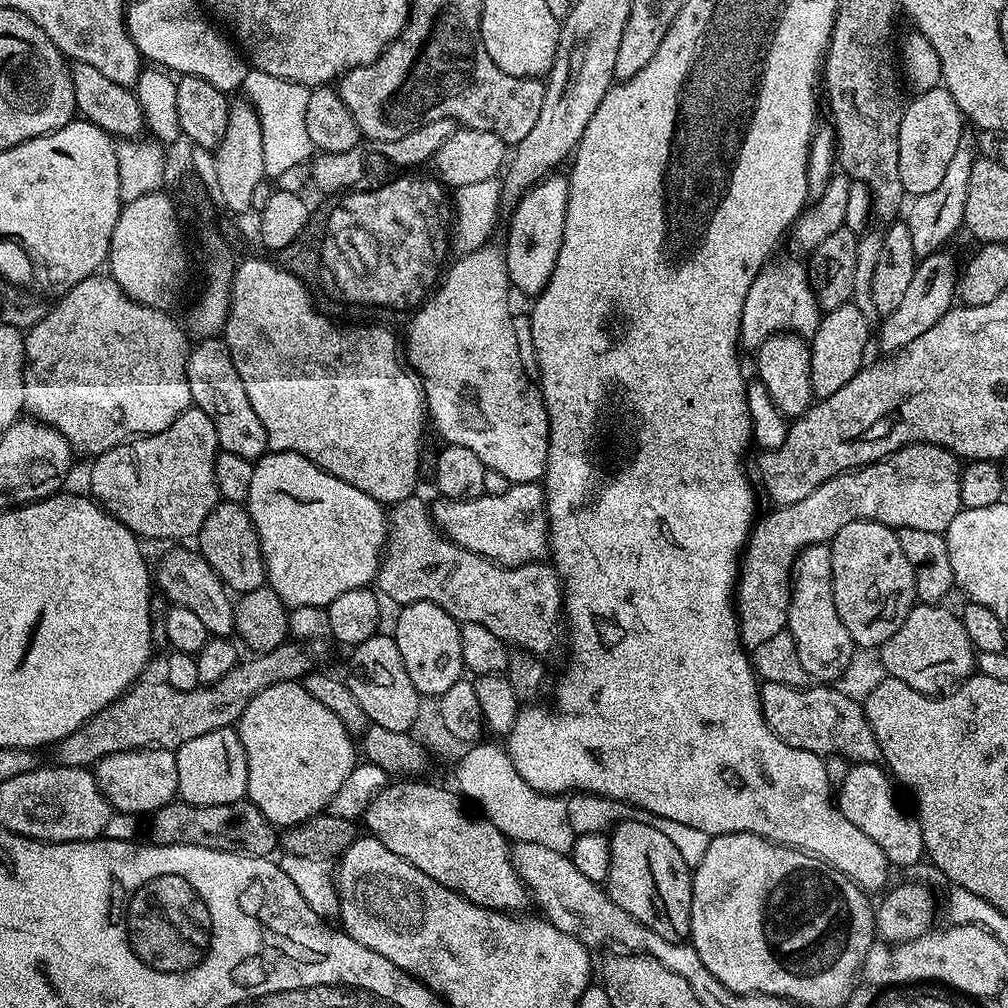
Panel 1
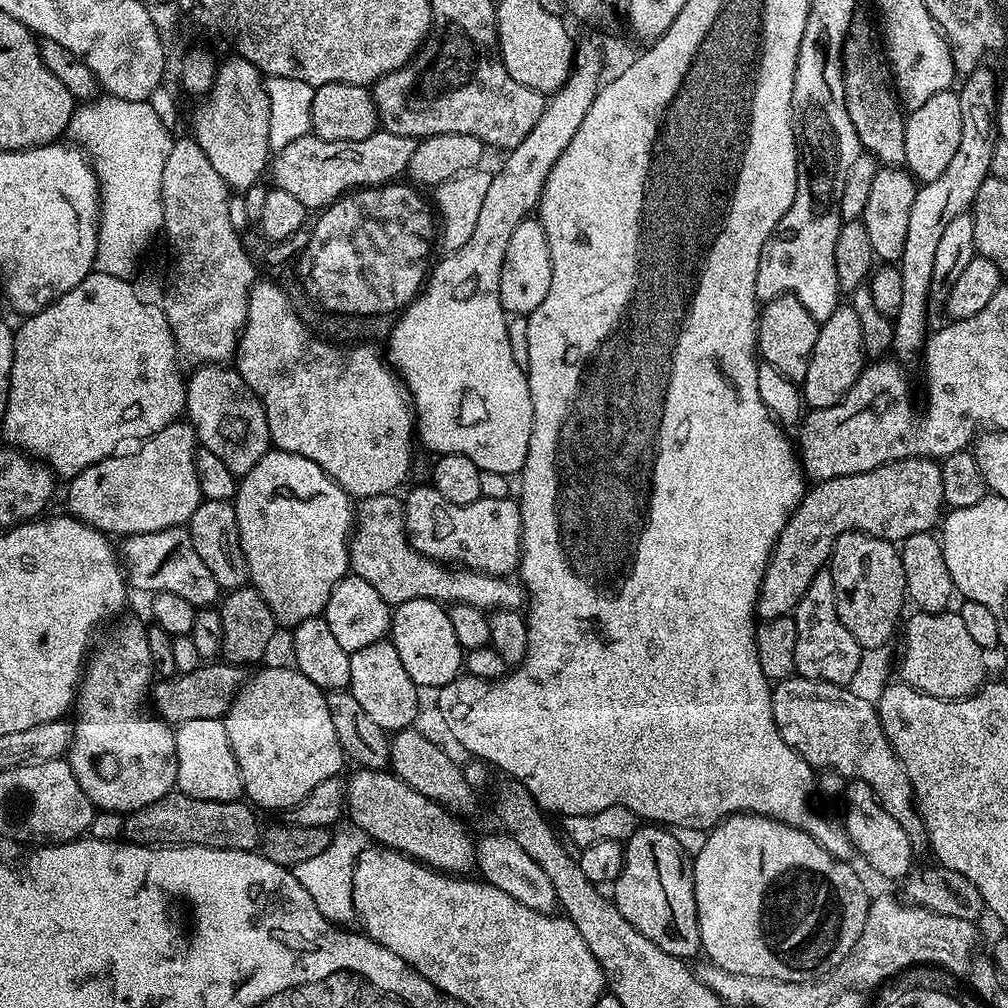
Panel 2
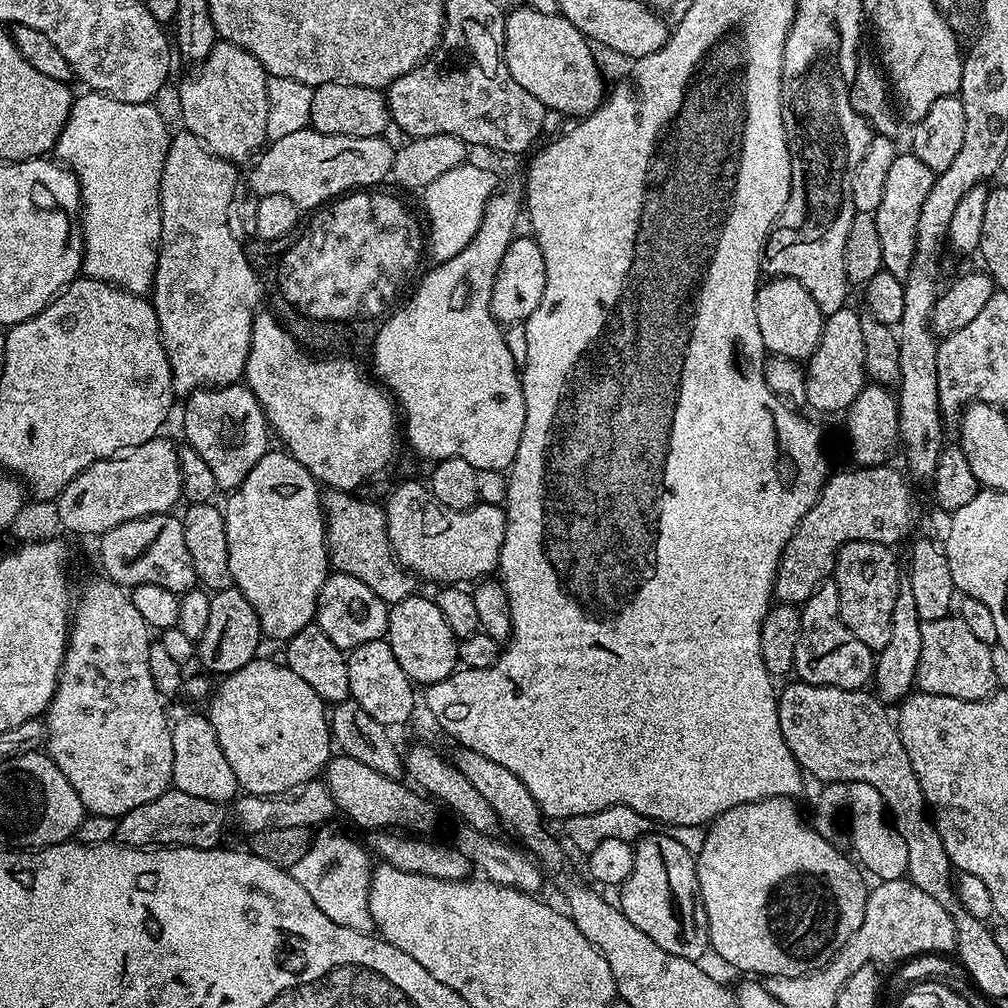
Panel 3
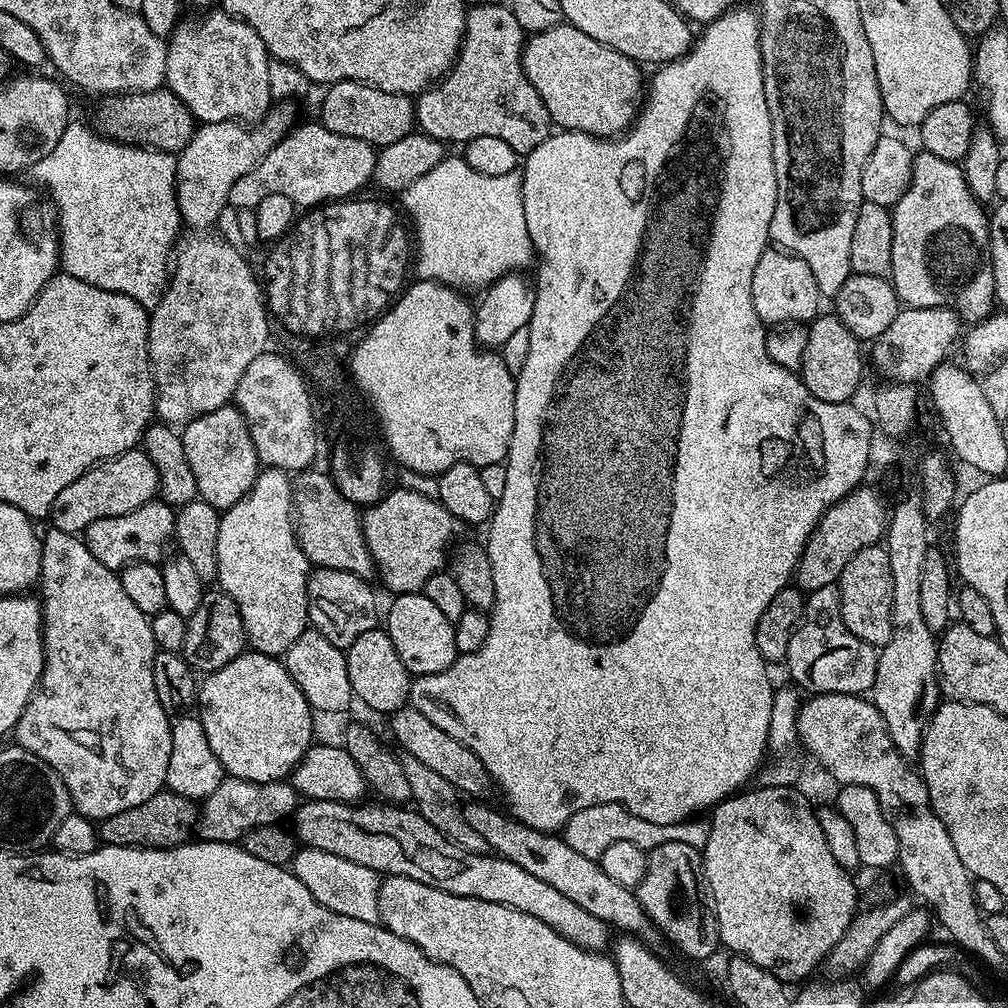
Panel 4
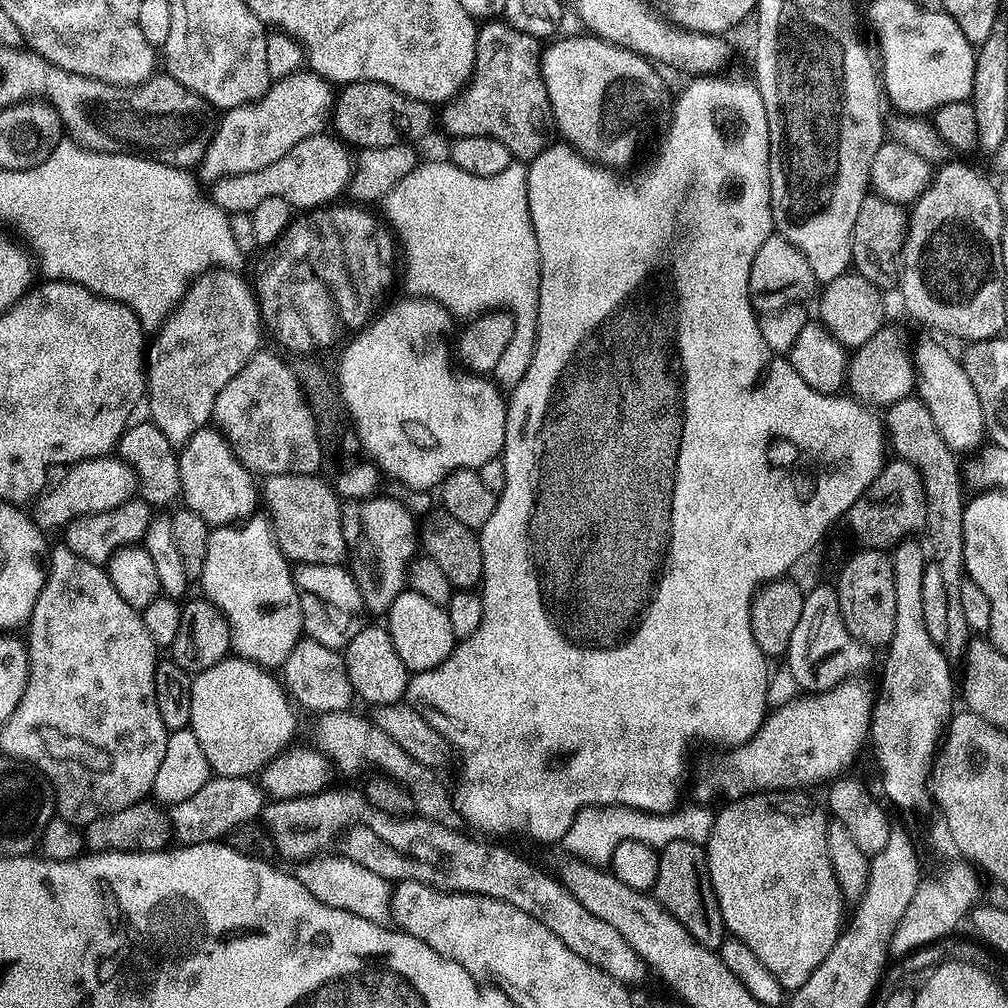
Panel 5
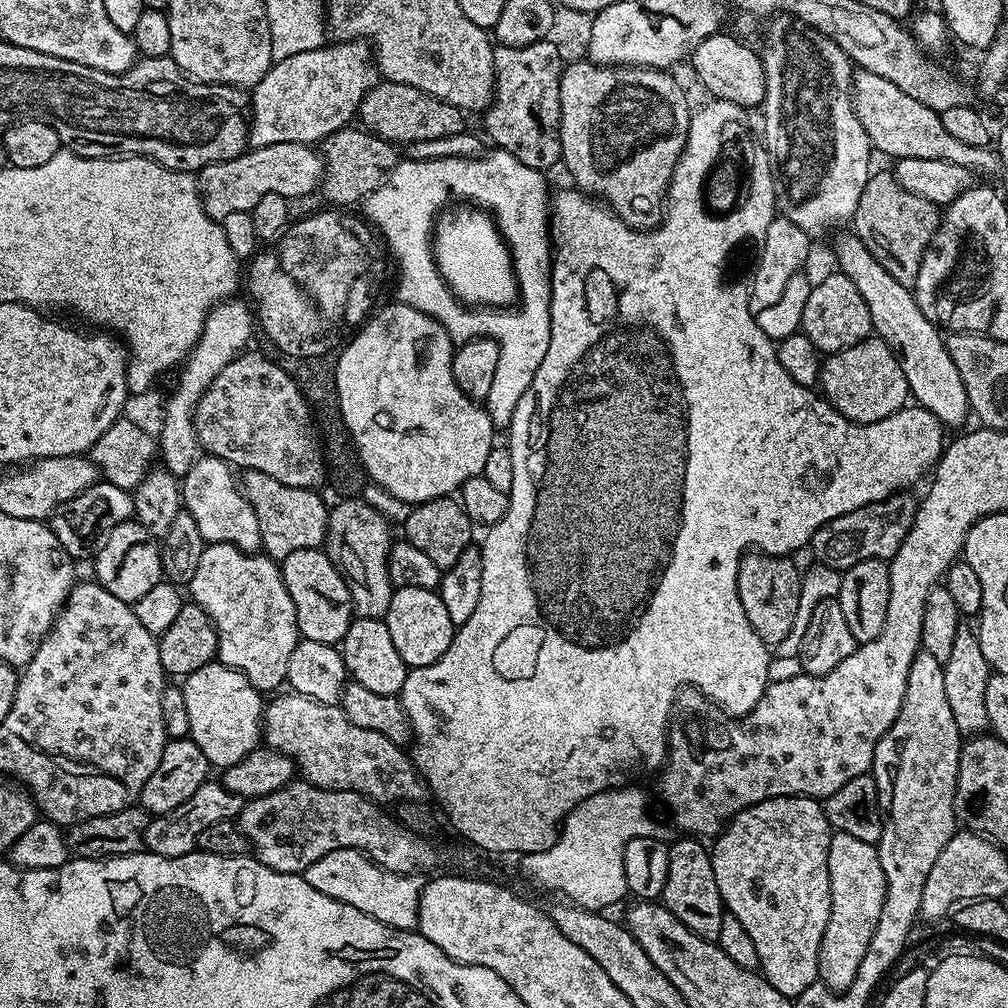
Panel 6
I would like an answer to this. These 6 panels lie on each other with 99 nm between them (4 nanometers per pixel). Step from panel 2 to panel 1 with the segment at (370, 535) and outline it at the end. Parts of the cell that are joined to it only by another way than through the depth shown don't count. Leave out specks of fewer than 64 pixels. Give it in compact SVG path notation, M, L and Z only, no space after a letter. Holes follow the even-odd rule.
M420 494L399 500L397 504L387 509L386 515L388 538L380 561L380 569L376 572L374 581L381 597L389 596L396 606L414 602L436 604L460 624L486 626L486 630L490 630L490 634L504 641L505 645L516 650L531 652L539 658L544 658L547 652L554 651L559 640L561 643L564 598L560 577L556 575L556 569L551 563L537 562L523 564L517 568L501 568L499 564L487 560L484 556L460 548L433 524L429 505L426 500L424 504Z

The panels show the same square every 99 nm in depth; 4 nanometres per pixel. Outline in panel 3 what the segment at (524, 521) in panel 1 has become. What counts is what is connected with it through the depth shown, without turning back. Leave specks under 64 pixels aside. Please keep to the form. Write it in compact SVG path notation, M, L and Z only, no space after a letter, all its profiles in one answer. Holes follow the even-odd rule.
M408 480L393 490L392 497L388 504L383 505L383 509L390 546L396 560L421 581L433 580L436 586L460 586L468 582L464 580L479 582L491 577L499 569L502 542L506 538L506 512L501 505L477 502L473 508L450 510L450 506L442 506L442 502L434 498L427 483Z

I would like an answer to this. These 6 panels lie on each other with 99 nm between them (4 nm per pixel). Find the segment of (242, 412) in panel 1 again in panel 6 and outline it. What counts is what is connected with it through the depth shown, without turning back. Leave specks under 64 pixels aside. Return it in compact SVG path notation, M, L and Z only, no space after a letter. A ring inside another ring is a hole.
M201 455L190 466L188 473L182 477L180 494L183 511L194 518L194 523L198 525L205 544L229 544L243 552L259 553L261 551L262 534L258 530L258 514L254 514L254 506L250 506L250 502L244 496L238 483L237 473L231 464L219 460L217 456Z

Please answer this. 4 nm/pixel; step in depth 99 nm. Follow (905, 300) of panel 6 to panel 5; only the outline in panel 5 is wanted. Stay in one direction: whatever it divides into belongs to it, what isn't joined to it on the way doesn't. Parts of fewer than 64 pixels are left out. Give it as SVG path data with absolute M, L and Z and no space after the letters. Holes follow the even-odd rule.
M924 340L914 348L914 367L915 391L926 410L930 410L930 418L934 418L938 434L942 434L944 441L957 454L968 454L979 449L986 436L984 415L982 406L978 403L978 394L974 394L974 385L970 383L970 378L966 378L963 363L957 357L955 360L942 345Z

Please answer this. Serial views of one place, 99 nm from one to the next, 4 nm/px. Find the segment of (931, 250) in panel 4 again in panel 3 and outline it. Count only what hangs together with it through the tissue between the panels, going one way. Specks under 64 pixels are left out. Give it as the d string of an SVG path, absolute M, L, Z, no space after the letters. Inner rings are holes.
M901 151L890 166L890 174L886 174L886 186L882 189L882 200L878 202L875 212L878 239L882 242L883 271L894 274L894 278L903 280L912 267L912 256L916 253L916 231L918 218L922 214L922 202L926 202L926 194L930 194L934 173L911 151Z

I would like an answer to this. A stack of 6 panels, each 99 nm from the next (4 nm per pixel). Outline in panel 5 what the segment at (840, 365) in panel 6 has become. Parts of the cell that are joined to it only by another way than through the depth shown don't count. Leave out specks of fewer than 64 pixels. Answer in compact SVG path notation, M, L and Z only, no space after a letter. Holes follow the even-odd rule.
M891 326L880 328L878 334L870 338L870 342L866 342L851 353L846 388L861 404L884 410L889 404L909 399L915 386L916 370L910 348L904 345L899 334Z

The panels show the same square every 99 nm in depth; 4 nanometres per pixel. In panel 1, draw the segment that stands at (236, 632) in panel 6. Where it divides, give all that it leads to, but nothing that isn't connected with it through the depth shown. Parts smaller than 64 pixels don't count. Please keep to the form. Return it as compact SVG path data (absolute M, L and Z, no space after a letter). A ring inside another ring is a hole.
M269 451L255 461L250 474L250 494L246 501L246 507L258 534L258 542L264 559L267 587L272 588L274 594L278 594L278 598L282 598L282 602L290 610L298 606L327 608L330 602L334 602L334 598L338 598L338 594L346 594L346 590L369 587L375 581L388 538L388 518L385 505L374 498L370 498L370 494L362 494L362 490L354 490L354 486L350 486L350 482L342 482L342 478L334 478L329 472L307 460L302 454Z

